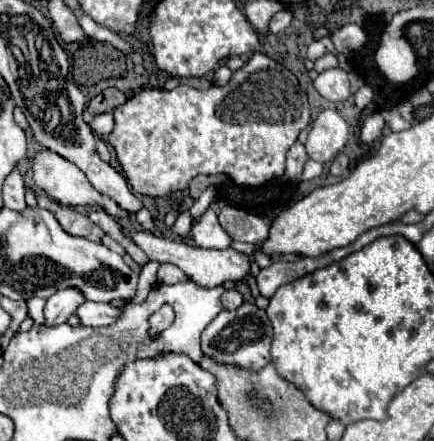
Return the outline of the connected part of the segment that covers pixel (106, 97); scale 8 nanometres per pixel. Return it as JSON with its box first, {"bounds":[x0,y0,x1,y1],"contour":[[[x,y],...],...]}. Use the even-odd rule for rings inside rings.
{"bounds":[88,88,126,114],"contour":[[[106,88],[104,92],[100,92],[98,96],[94,96],[88,104],[88,112],[90,114],[104,114],[104,112],[112,112],[116,106],[124,104],[126,96],[118,90],[118,88]]]}

